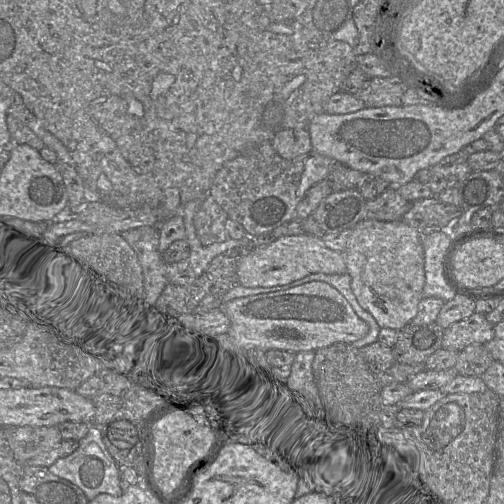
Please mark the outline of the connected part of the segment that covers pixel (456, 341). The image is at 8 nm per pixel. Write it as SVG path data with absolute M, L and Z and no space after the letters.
M474 312L444 329L442 348L462 350L472 344L484 344L493 337L494 325L487 320L485 314Z

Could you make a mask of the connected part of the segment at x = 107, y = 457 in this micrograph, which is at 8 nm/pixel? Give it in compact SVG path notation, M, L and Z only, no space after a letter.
M89 423L89 430L86 436L78 442L79 446L72 454L58 458L54 464L48 467L48 470L52 474L78 486L89 501L100 494L121 496L124 490L120 486L119 466L103 442L101 427L90 425Z

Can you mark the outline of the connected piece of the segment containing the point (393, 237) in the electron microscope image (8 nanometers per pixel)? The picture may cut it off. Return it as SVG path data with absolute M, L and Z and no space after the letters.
M364 218L351 228L344 252L351 288L360 306L368 311L381 328L400 330L410 324L418 312L425 285L424 250L421 234L403 220L380 221Z

